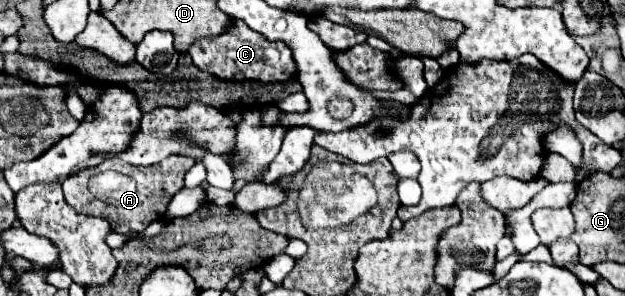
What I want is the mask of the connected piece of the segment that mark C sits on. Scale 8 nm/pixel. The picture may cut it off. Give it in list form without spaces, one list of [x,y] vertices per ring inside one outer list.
[[[235,21],[219,37],[201,39],[199,43],[193,43],[193,47],[189,47],[189,55],[201,71],[207,71],[219,79],[255,79],[263,83],[275,83],[287,81],[297,73],[291,49],[285,43],[271,43],[241,21]]]

